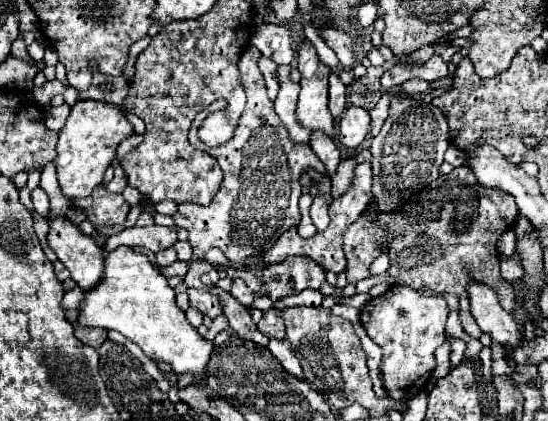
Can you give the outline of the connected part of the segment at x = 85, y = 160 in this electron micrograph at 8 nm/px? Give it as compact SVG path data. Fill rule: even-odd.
M95 99L77 101L71 107L71 115L67 117L65 127L59 131L59 141L57 141L55 167L61 191L67 197L91 195L91 191L103 181L103 173L115 157L117 145L123 139L131 137L133 133L135 133L133 125L127 121L121 107Z

